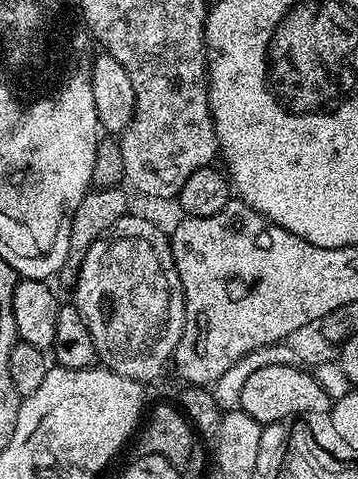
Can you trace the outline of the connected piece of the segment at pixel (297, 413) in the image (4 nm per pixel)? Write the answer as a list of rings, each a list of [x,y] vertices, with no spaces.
[[[294,364],[285,366],[265,366],[261,370],[253,370],[253,375],[245,381],[241,389],[239,408],[249,414],[258,424],[278,424],[292,418],[310,418],[330,413],[333,401],[321,390],[314,375],[310,371],[302,372],[302,367]]]

